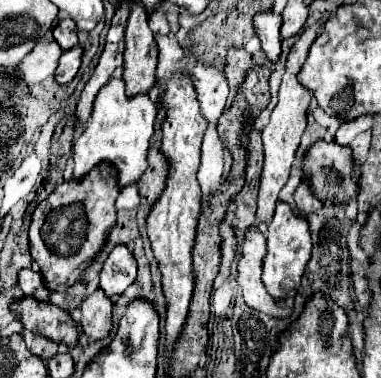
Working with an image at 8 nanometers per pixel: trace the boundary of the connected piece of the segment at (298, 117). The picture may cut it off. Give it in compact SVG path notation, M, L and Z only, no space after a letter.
M316 21L316 25L304 29L304 33L300 35L300 39L294 43L294 47L288 53L288 61L286 61L286 73L282 77L282 85L280 85L280 93L278 93L278 105L272 111L270 123L264 127L262 131L262 141L264 141L264 169L262 169L262 177L260 177L260 191L258 191L258 219L262 219L262 225L270 225L272 215L274 215L274 205L278 201L278 193L280 189L286 185L288 175L290 175L290 167L294 163L296 157L296 149L300 145L302 133L306 129L306 115L308 115L308 105L312 99L312 91L308 91L304 85L298 83L296 75L300 73L308 49L312 45L312 41L318 35L318 29L322 29L324 25L320 21Z

